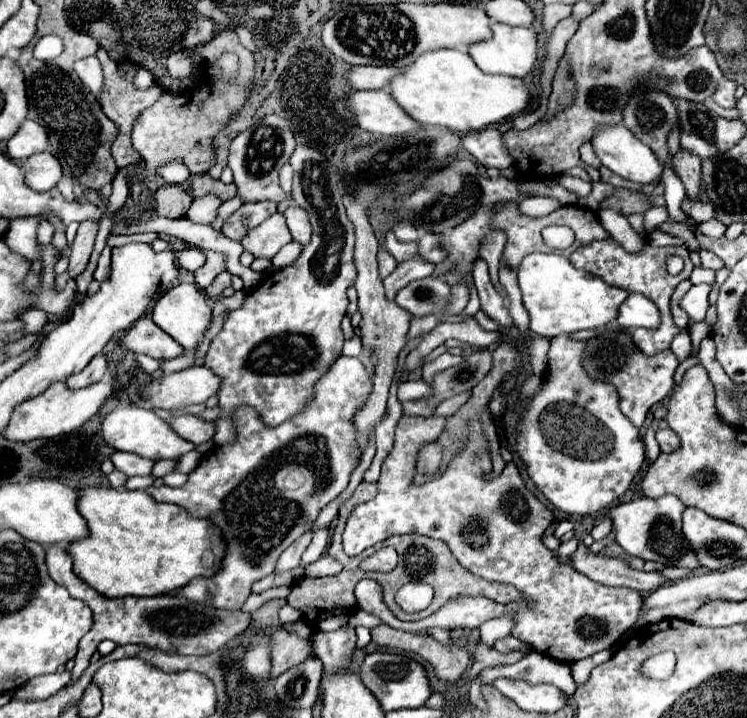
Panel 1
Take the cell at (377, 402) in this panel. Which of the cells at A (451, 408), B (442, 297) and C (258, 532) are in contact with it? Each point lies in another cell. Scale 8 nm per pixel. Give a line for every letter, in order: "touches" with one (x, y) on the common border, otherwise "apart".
A: apart
B: touches (402, 308)
C: touches (357, 411)

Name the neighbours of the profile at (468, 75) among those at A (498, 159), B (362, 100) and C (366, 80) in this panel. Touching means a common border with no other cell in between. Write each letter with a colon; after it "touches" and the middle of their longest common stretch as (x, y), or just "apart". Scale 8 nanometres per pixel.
A: touches (479, 129)
B: touches (403, 109)
C: touches (392, 78)

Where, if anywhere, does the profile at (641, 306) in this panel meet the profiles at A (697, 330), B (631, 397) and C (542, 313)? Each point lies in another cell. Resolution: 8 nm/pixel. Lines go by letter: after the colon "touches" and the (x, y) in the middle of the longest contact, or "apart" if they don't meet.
A: apart
B: touches (623, 328)
C: touches (618, 307)

